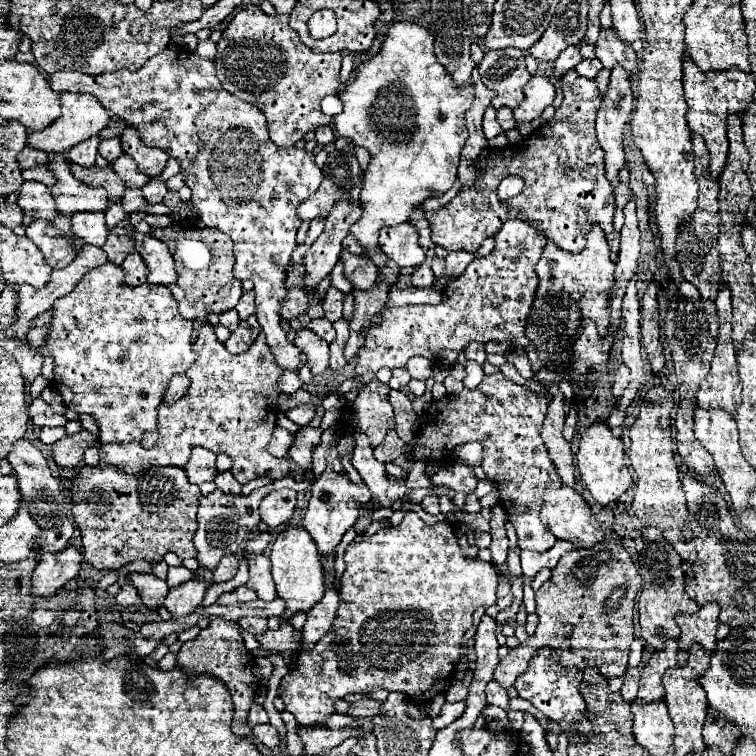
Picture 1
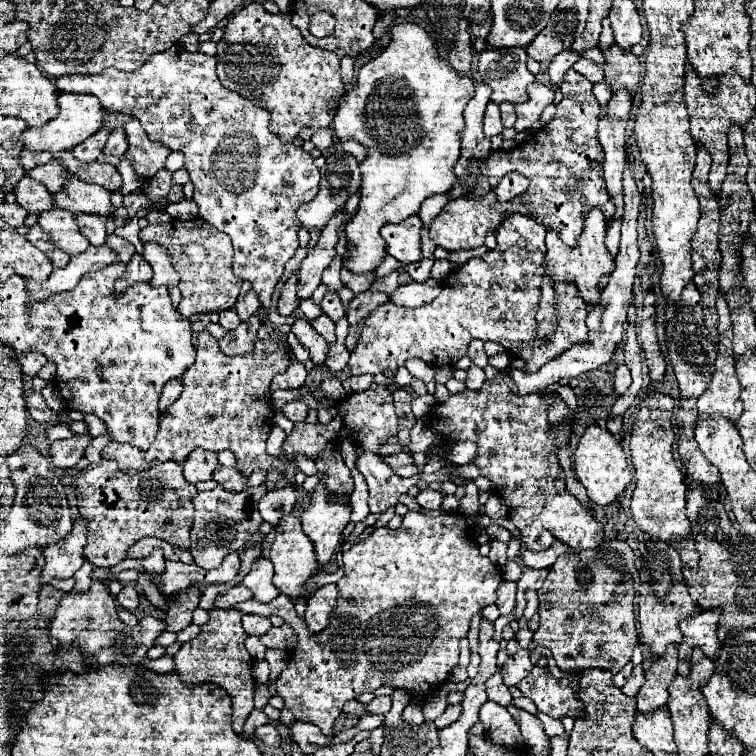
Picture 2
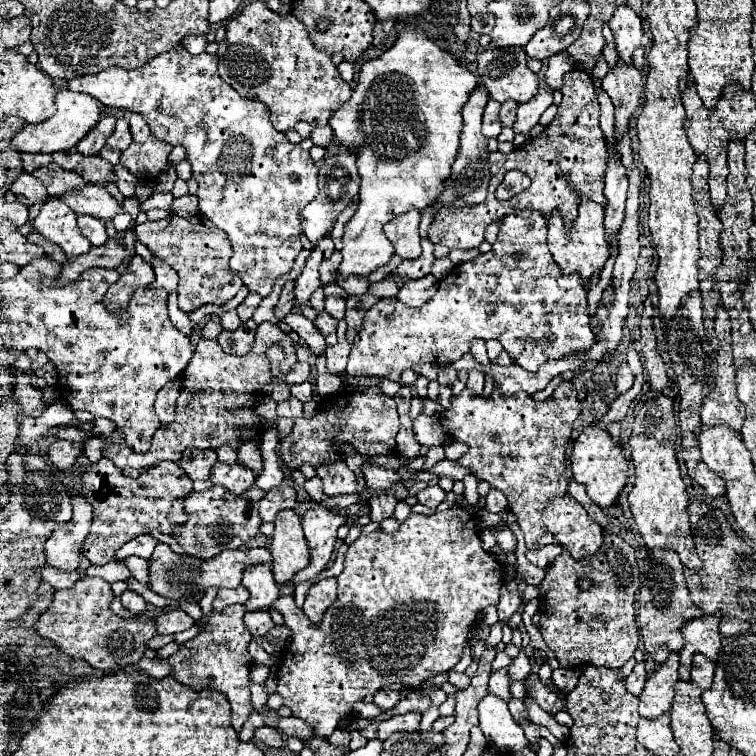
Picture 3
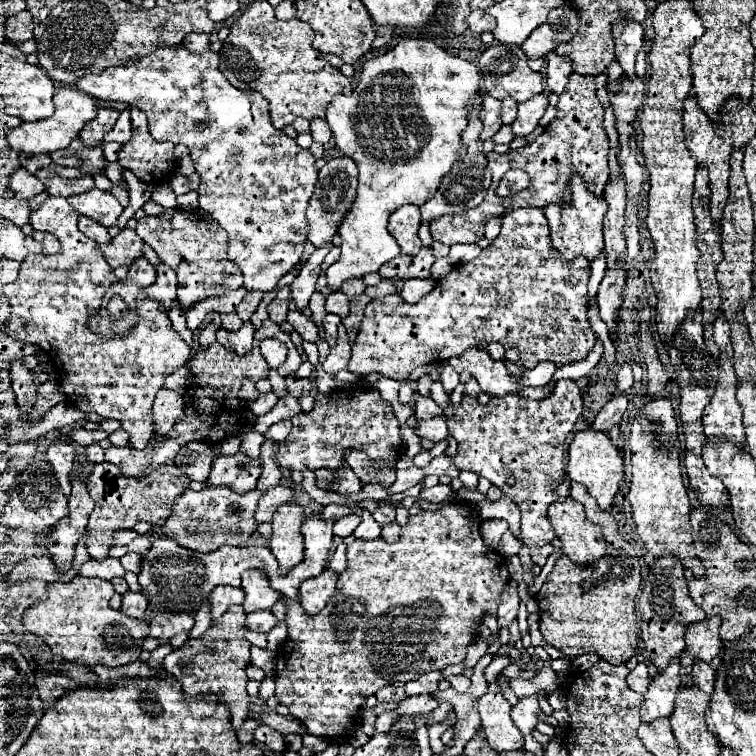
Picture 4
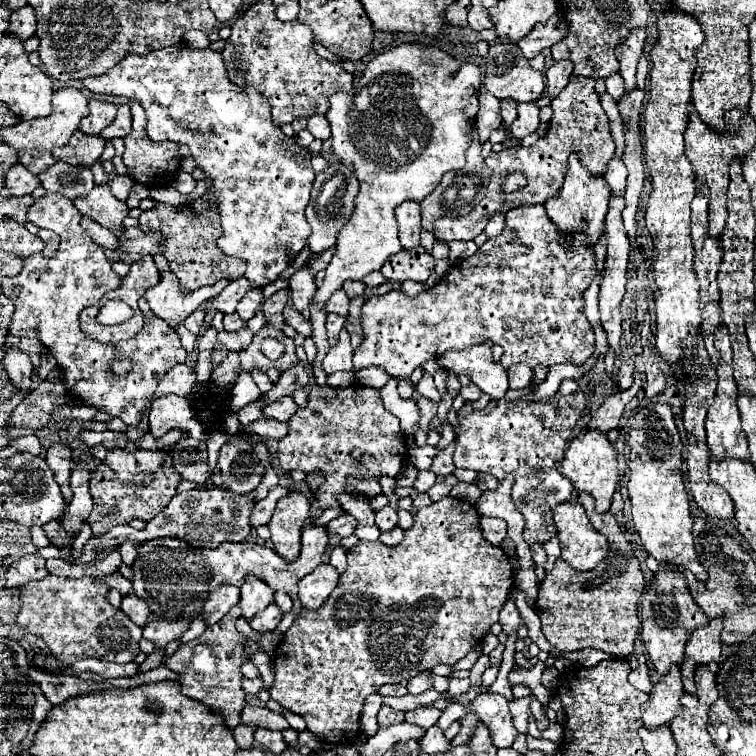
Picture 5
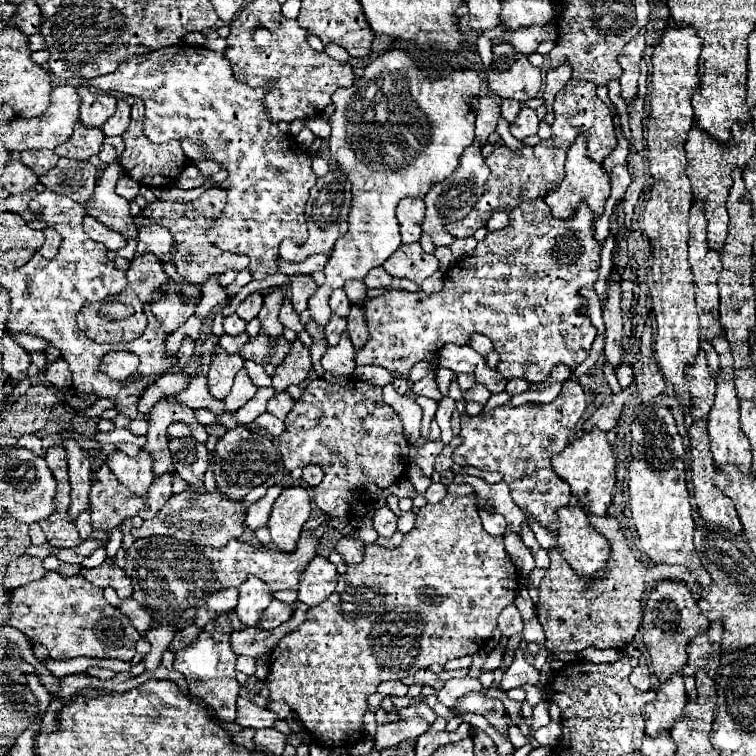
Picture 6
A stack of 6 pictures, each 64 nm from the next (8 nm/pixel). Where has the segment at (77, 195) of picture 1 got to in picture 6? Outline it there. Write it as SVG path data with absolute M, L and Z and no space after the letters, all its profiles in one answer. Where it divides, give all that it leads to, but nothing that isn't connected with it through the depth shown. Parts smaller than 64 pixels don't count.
M118 162L108 164L104 176L96 184L92 198L82 206L86 208L86 214L94 216L110 230L120 232L124 238L136 238L138 228L134 226L130 204L115 192L116 182L121 176L122 166Z

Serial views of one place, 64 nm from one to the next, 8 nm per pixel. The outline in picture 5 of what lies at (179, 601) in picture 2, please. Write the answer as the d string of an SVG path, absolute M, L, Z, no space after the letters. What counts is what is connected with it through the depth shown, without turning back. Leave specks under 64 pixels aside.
M152 620L144 626L144 638L156 644L156 648L164 648L168 642L174 638L182 636L188 630L190 622L188 620Z

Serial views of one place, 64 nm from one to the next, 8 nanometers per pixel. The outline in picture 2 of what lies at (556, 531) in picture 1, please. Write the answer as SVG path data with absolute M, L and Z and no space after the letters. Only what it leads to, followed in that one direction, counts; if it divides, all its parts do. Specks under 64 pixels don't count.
M570 492L548 496L540 520L556 540L568 544L574 552L598 548L604 538L602 526Z

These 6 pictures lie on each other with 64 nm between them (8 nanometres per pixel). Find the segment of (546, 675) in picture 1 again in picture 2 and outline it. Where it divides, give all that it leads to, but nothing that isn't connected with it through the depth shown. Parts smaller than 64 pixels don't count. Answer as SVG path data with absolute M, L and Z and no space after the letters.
M534 666L532 672L520 680L518 690L522 696L532 698L536 708L552 718L582 718L584 702L578 700L578 682L570 678L554 678L544 666Z

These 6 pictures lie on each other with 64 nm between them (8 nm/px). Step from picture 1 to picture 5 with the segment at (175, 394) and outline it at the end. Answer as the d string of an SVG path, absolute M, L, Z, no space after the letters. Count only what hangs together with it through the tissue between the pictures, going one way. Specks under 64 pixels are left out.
M176 394L160 396L150 406L150 434L156 438L164 436L172 428L181 428L198 440L206 440L204 426L194 418L194 410L190 408L188 400Z

